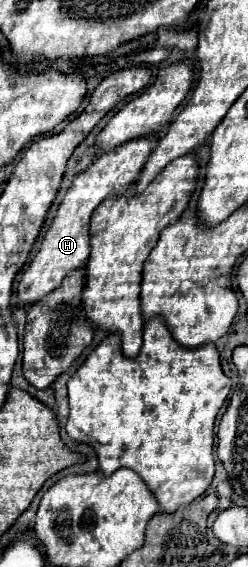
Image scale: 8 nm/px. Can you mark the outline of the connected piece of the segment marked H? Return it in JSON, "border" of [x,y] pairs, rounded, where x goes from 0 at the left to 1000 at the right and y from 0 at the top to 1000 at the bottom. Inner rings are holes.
{"border":[[[597,240],[597,247],[532,247],[532,254],[500,254],[500,261],[452,261],[452,268],[419,268],[419,275],[395,275],[339,303],[323,303],[290,328],[274,332],[234,377],[218,392],[202,395],[202,406],[185,409],[161,444],[121,462],[121,469],[97,473],[89,494],[73,497],[73,526],[105,533],[105,540],[137,536],[145,529],[202,519],[258,487],[355,459],[355,402],[363,384],[387,363],[452,339],[492,339],[524,325],[548,321],[548,310],[565,307],[565,296],[581,296],[581,282],[597,282],[597,268],[629,261],[637,240]]]}

